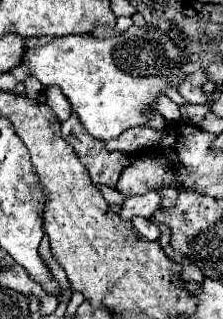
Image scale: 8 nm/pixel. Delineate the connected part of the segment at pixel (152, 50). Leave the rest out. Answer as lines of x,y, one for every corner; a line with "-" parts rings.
134,24
134,26
130,26
128,32
124,32
122,36
114,36
114,38
94,38
94,36
64,36
64,38
54,38
54,40
46,42
46,44
38,44
38,46
34,46
34,48
26,48
26,50
24,50
24,56
22,56
22,62
28,64
28,74
34,76
34,78
38,78
38,80
42,82
42,86
46,86
46,88
58,86
58,88
62,90
62,94
68,98
68,102
70,102
72,108
76,110
82,126
84,126
94,138
98,138
98,140
112,140
112,138
118,138
124,130
128,130
128,128
132,128
132,126
144,126
144,122
146,122
144,108
146,108
146,106
154,108
154,96
162,94
168,84
178,86
178,84
184,80
184,76
182,76
182,72
180,72
180,68
182,68
182,58
184,58
184,56
182,56
182,52
180,52
180,48
178,48
166,34
162,34
162,32
152,32
150,28
138,28
138,26

